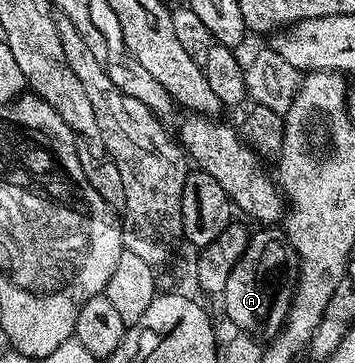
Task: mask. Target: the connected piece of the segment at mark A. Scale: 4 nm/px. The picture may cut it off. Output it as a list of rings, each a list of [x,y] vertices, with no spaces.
[[[262,226],[257,230],[259,232],[255,231],[250,237],[248,250],[240,254],[240,262],[236,262],[232,274],[228,277],[228,286],[224,286],[220,303],[226,307],[227,318],[235,324],[234,328],[239,333],[246,333],[262,342],[270,342],[286,324],[286,315],[298,285],[298,255],[281,227]]]

